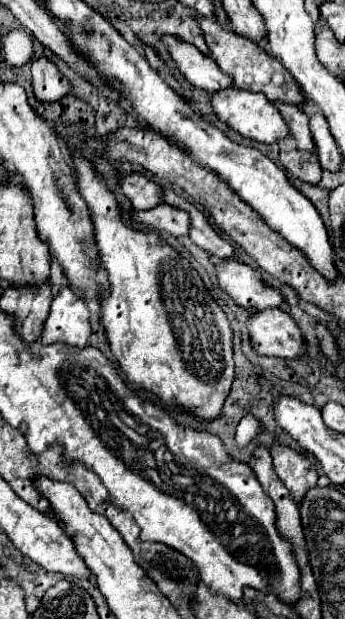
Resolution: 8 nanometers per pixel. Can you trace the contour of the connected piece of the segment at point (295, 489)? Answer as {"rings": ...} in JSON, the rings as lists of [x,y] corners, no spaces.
{"rings":[[[282,445],[272,447],[272,459],[274,459],[276,475],[286,485],[292,499],[300,505],[304,495],[312,487],[316,487],[316,481],[318,481],[316,469],[310,465],[310,461],[304,455]]]}

